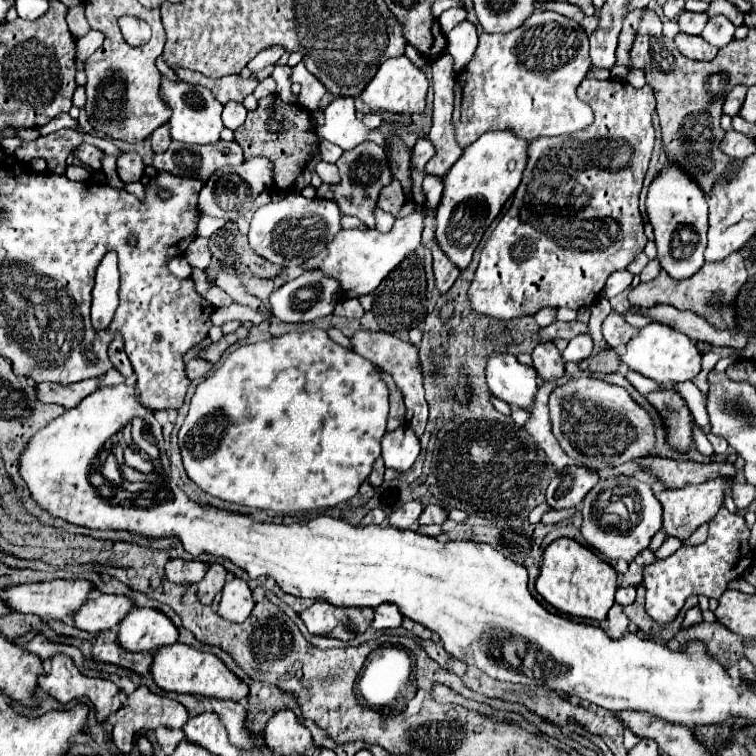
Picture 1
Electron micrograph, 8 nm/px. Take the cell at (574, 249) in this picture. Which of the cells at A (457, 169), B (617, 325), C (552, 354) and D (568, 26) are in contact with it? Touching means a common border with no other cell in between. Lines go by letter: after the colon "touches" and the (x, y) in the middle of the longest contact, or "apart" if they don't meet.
A: touches (522, 174)
B: apart
C: apart
D: touches (581, 129)

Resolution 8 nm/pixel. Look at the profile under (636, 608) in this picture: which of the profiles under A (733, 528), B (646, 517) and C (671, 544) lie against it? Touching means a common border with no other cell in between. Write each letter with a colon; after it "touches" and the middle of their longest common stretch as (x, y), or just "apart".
A: touches (644, 602)
B: apart
C: apart

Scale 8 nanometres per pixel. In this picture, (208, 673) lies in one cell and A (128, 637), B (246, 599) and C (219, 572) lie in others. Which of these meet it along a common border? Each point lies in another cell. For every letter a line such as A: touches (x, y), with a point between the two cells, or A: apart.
A: touches (165, 645)
B: apart
C: apart

